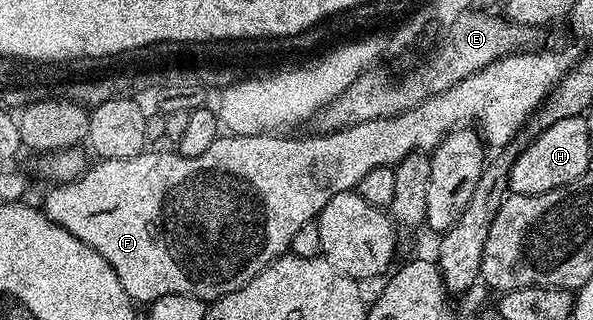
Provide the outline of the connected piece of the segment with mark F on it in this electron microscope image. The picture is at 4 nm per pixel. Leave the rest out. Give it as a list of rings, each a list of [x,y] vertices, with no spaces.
[[[529,48],[515,54],[502,56],[490,64],[486,64],[486,68],[458,80],[456,84],[442,92],[431,94],[424,102],[420,102],[414,108],[410,108],[401,114],[395,114],[389,118],[366,120],[353,126],[346,126],[343,130],[316,132],[313,138],[280,138],[284,136],[276,132],[228,134],[216,138],[214,144],[210,144],[210,148],[206,148],[206,152],[202,152],[202,156],[182,156],[178,152],[167,154],[164,150],[158,150],[162,148],[152,148],[138,156],[130,156],[122,160],[105,158],[97,161],[95,163],[97,166],[89,165],[84,173],[79,178],[74,179],[73,182],[53,185],[51,187],[52,191],[44,198],[42,209],[51,222],[66,228],[66,232],[78,236],[78,240],[82,240],[82,244],[94,248],[98,252],[98,256],[102,256],[106,260],[106,264],[110,264],[110,268],[114,268],[118,280],[122,280],[122,288],[126,288],[126,292],[131,296],[133,303],[141,304],[140,302],[144,302],[143,304],[151,304],[167,294],[189,294],[201,300],[215,300],[224,294],[242,288],[254,276],[258,276],[258,272],[262,272],[267,268],[275,258],[283,258],[285,254],[289,253],[298,228],[302,228],[302,224],[313,221],[319,216],[322,208],[326,208],[326,204],[330,200],[334,200],[334,196],[355,191],[356,185],[360,183],[362,176],[366,176],[366,172],[370,172],[370,168],[382,168],[383,166],[394,168],[406,156],[417,152],[431,152],[440,145],[440,141],[447,134],[465,128],[475,130],[489,147],[503,148],[511,144],[516,135],[523,131],[532,113],[544,105],[544,99],[547,98],[552,87],[560,82],[562,76],[568,70],[571,70],[574,65],[574,54],[572,58],[572,54],[568,50],[540,49]]]

